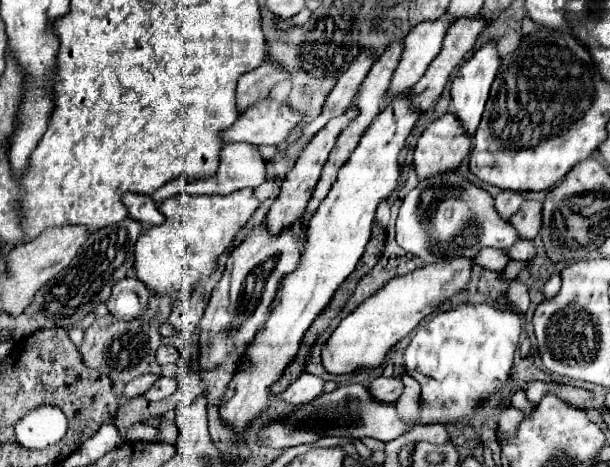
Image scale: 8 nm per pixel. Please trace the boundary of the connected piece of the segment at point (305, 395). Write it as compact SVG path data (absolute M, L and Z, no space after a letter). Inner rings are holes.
M304 372L296 382L290 384L290 388L286 392L280 394L280 398L292 406L300 406L300 404L308 404L312 402L316 396L322 394L322 386L324 386L324 380L314 376L314 374L308 374Z

